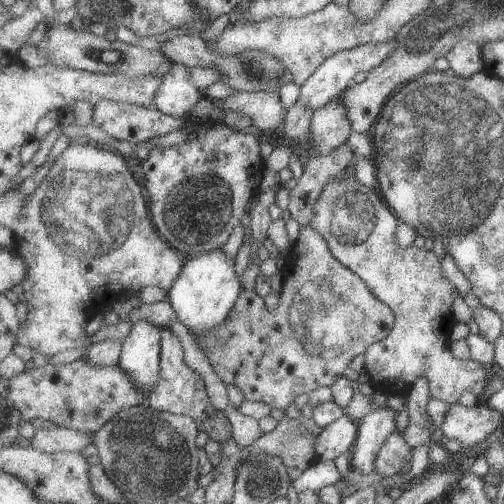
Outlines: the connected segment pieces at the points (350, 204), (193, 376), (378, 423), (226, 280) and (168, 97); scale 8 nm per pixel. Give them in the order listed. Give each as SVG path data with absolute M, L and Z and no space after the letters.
M337 174L327 182L327 186L319 201L312 209L311 226L327 240L327 246L345 267L355 272L374 295L385 302L394 311L396 322L391 334L379 343L368 349L365 372L369 375L369 382L381 392L387 394L406 394L407 391L421 376L426 377L430 386L430 395L449 405L459 402L463 392L471 391L480 400L480 395L487 388L487 368L477 360L457 360L449 350L449 338L452 338L455 316L453 316L453 300L458 288L451 284L442 272L442 257L439 258L432 250L419 250L419 248L403 248L397 243L397 230L401 224L398 218L393 218L390 206L387 206L379 194L363 184L356 178L345 178Z
M170 329L162 330L162 350L161 350L161 374L155 390L151 392L147 405L153 410L159 410L173 415L183 415L193 418L197 422L199 432L205 432L208 438L217 442L220 447L233 437L233 426L231 426L226 412L217 410L211 404L211 398L207 396L207 386L203 376L191 370L185 364L185 352L181 338L177 334L172 334Z
M379 408L367 414L358 423L357 440L353 447L352 466L359 474L375 473L375 460L393 432L399 428L397 425L399 412L392 408Z
M226 249L211 250L200 256L188 258L178 281L168 291L168 296L181 323L195 334L203 334L205 329L223 324L242 290L239 276L235 272L235 262Z
M176 64L167 72L157 96L157 109L175 117L185 117L203 97L191 78L190 67Z

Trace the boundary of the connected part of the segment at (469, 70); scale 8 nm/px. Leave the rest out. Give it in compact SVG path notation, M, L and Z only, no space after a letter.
M461 40L447 54L449 70L461 77L471 77L477 72L486 70L483 60L483 47L476 41Z

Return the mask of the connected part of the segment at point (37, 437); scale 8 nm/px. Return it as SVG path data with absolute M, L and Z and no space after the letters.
M57 426L34 432L30 439L32 447L47 453L80 453L93 440L91 433Z

